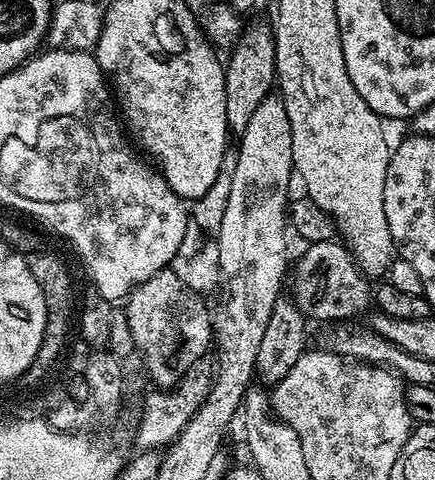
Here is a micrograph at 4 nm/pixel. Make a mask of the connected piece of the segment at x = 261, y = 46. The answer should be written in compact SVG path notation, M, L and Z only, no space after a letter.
M261 20L255 21L254 24L246 23L228 56L225 64L227 122L230 133L240 134L247 130L247 122L251 122L251 114L255 114L255 106L263 103L265 97L275 88L277 63L275 62L273 24L269 22L264 24Z

